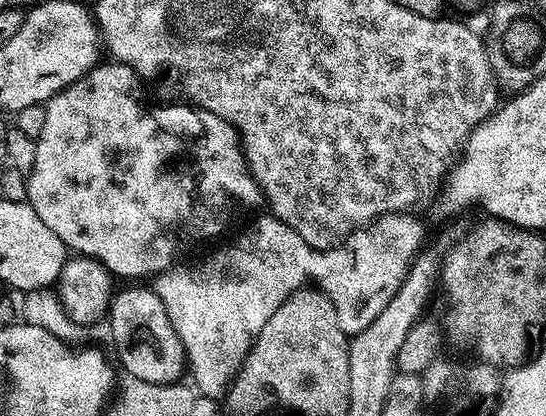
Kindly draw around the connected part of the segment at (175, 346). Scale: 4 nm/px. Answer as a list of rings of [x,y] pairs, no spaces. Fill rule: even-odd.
[[[152,288],[121,289],[109,302],[109,333],[117,344],[117,357],[129,377],[138,377],[152,385],[172,385],[182,380],[187,369],[185,348],[167,319],[167,307]],[[182,373],[182,377],[181,377]]]

